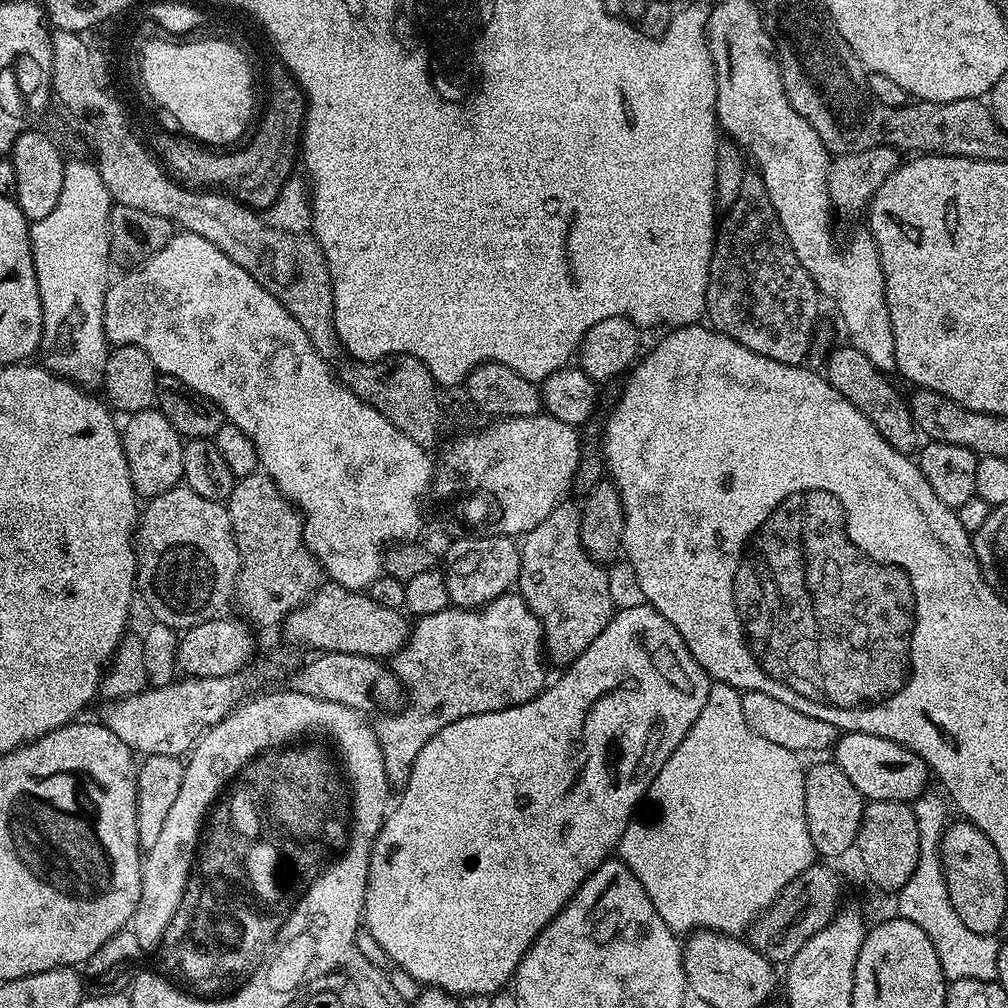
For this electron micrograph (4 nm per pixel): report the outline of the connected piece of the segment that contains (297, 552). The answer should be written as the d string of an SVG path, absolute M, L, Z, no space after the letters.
M260 470L251 476L239 477L233 483L226 507L240 551L240 573L234 593L234 604L240 607L239 615L257 629L283 625L284 619L296 608L301 608L322 584L322 569L304 544L303 519L296 505L284 499L276 489L276 483Z

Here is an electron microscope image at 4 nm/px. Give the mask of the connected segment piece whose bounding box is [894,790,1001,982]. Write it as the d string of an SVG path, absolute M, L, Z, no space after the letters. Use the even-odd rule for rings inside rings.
M925 791L912 804L912 813L918 826L920 839L920 857L914 874L910 874L910 882L895 893L896 908L899 919L914 922L926 933L926 938L934 946L938 954L938 962L942 966L945 981L954 980L996 980L998 970L998 950L1001 941L996 936L974 934L962 918L954 910L954 902L950 902L950 890L946 886L944 864L940 860L940 839L948 829L950 804L939 791Z

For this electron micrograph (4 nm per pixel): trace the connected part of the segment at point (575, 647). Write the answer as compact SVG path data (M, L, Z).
M569 502L557 504L556 509L548 515L534 530L523 537L520 549L520 578L518 594L526 602L526 606L540 620L544 631L544 646L547 655L559 666L573 664L583 652L602 634L608 621L614 615L612 608L612 584L608 581L608 572L603 563L597 562L588 555L588 551L580 541L581 509Z

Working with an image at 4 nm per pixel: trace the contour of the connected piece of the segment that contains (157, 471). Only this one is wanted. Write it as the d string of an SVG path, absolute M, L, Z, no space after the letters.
M155 406L131 413L125 420L128 421L122 424L124 453L137 497L151 498L177 487L184 478L185 441L174 430L174 426L166 422L160 409Z

